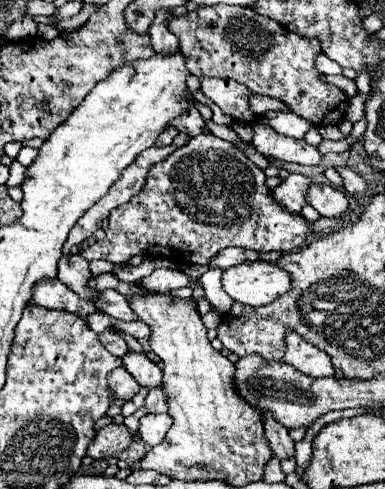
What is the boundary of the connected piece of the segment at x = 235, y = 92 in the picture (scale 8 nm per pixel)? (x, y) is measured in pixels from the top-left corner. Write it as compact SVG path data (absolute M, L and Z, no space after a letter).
M201 78L201 88L203 94L211 96L211 100L233 120L237 122L255 120L255 114L249 110L247 104L247 96L251 92L243 84L237 84L233 80L223 80L223 78Z

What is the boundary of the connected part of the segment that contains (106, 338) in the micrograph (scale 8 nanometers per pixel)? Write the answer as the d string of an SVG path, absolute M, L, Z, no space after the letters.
M107 328L99 338L101 338L101 344L103 344L111 354L115 354L115 356L125 356L125 352L129 350L127 342L125 342L117 332L113 332L111 328Z

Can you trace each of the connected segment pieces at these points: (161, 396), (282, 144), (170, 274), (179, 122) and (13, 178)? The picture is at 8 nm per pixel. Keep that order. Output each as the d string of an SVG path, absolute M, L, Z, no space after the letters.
M157 386L149 392L149 396L145 398L145 408L147 412L167 412L167 400L165 400L165 392L163 386Z
M255 124L253 148L263 156L277 158L283 162L305 164L305 166L319 166L319 162L323 158L319 154L319 150L315 150L315 146L307 144L305 140L277 134L273 128L269 128L265 124Z
M159 268L155 270L151 276L145 276L137 282L139 286L143 286L145 290L153 292L153 294L167 294L171 290L177 290L181 286L193 286L197 284L195 280L191 280L187 274L181 274L179 270L167 270L167 268Z
M191 108L191 112L187 112L185 116L179 116L175 120L171 120L173 126L179 128L179 132L185 132L189 138L197 136L203 132L203 126L205 126L205 120L201 118L199 110L197 108Z
M13 160L13 164L11 164L11 176L9 176L9 180L7 180L7 186L21 186L23 184L23 180L25 180L25 166L21 166L17 160Z

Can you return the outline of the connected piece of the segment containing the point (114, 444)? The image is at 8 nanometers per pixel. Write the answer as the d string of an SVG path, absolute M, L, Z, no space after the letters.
M109 424L97 430L93 442L87 448L87 456L95 460L107 460L111 456L119 456L131 446L131 432L125 424Z

